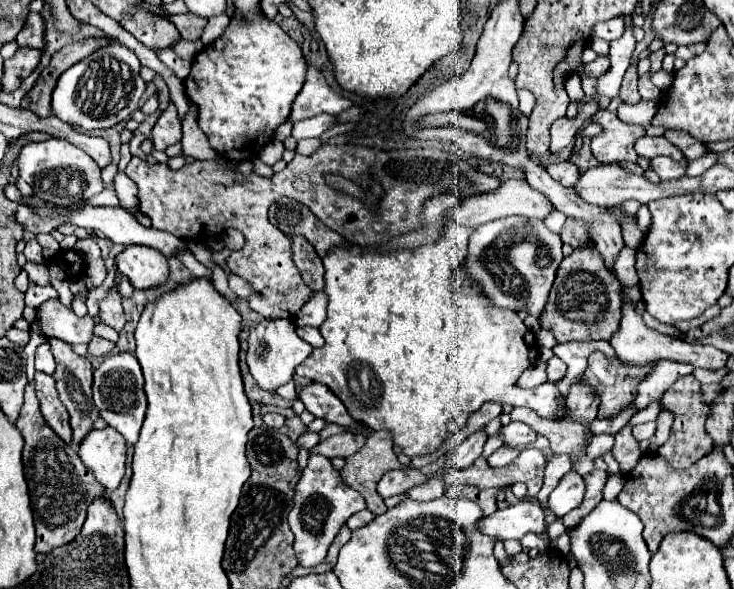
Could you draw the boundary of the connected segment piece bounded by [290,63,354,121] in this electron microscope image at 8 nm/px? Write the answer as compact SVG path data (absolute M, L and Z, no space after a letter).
M308 65L308 73L306 73L306 81L302 91L298 93L294 105L292 105L292 113L290 113L290 121L300 121L300 119L310 119L316 117L320 113L342 113L348 107L352 107L354 103L338 93L334 93L334 89L328 85L326 77L322 75L322 71L316 65Z

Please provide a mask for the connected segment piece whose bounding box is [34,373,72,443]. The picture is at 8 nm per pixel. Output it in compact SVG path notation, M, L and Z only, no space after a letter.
M36 373L36 395L40 401L40 411L46 419L46 423L66 441L72 441L72 429L70 429L70 417L68 411L64 409L62 401L58 399L56 387L54 387L54 379L52 375L46 373Z

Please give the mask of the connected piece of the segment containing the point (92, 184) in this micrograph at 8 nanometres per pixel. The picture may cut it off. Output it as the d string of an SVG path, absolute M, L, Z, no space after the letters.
M56 137L40 143L34 141L26 143L18 155L18 169L20 169L20 177L34 189L36 195L56 205L80 203L104 189L98 163L90 159L90 155L78 149L76 145L68 141L60 141Z

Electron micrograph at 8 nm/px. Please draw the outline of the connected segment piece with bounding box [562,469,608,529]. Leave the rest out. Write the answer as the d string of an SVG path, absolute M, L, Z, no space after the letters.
M594 469L592 473L584 475L584 481L586 481L586 495L584 495L584 501L580 507L576 507L576 511L570 511L566 517L562 517L562 523L570 529L574 523L580 523L580 519L584 515L588 515L600 501L602 501L602 489L608 481L608 473L606 471L600 471L600 469Z

